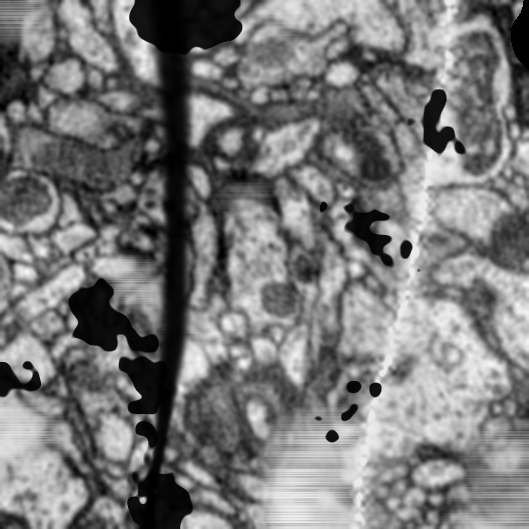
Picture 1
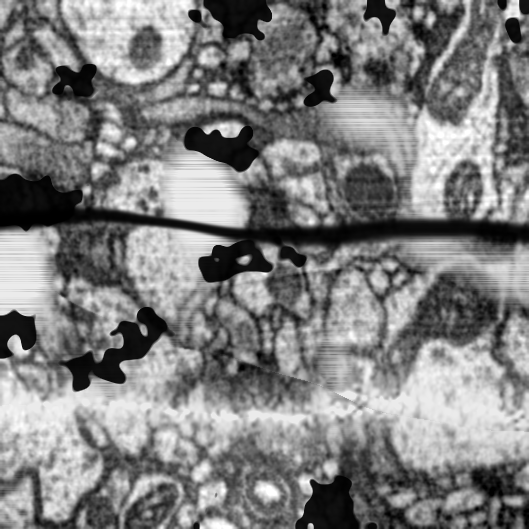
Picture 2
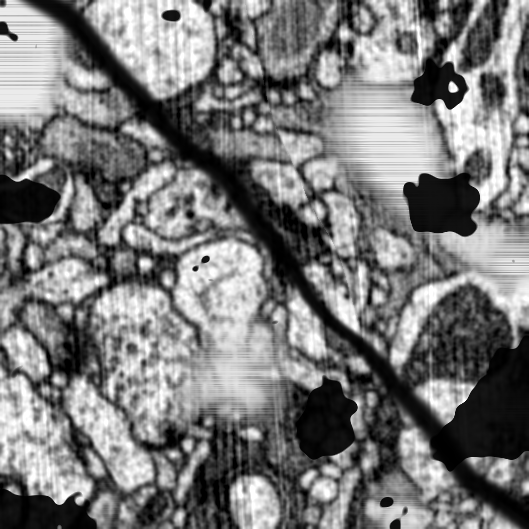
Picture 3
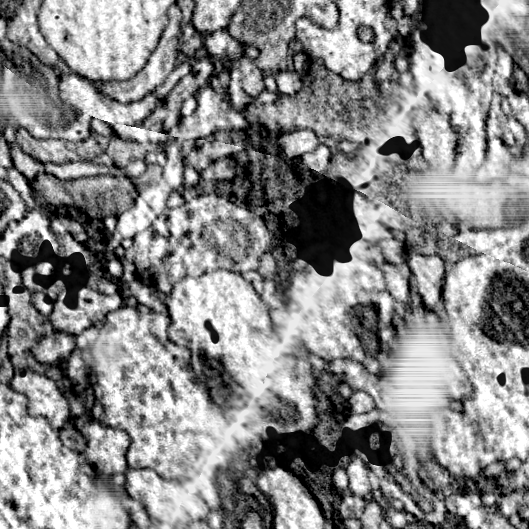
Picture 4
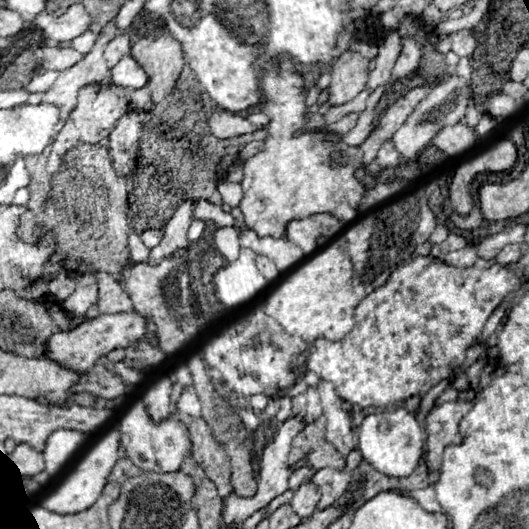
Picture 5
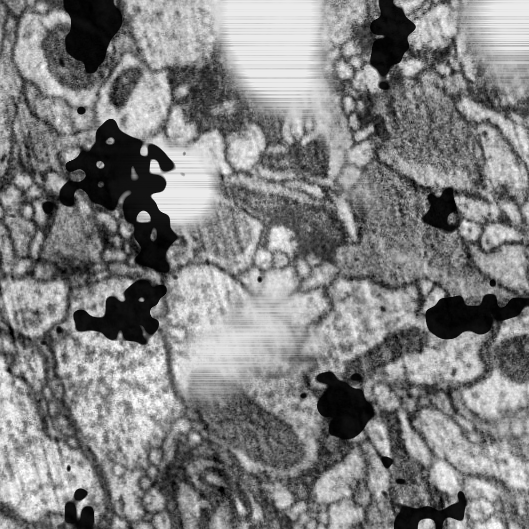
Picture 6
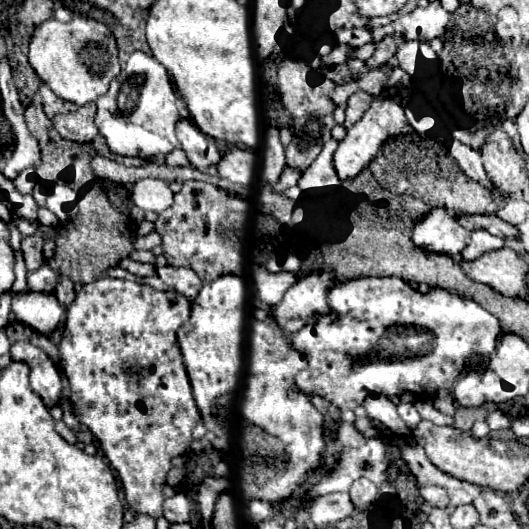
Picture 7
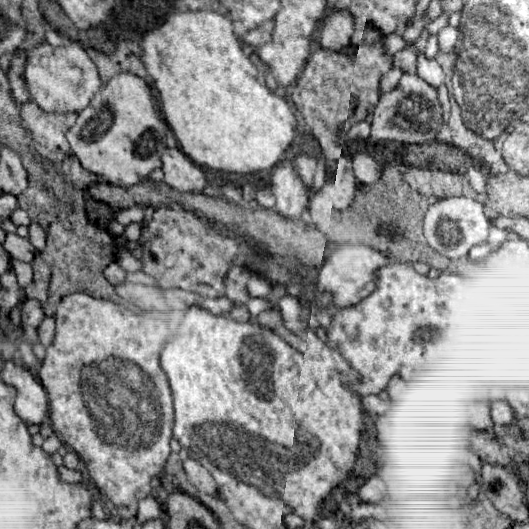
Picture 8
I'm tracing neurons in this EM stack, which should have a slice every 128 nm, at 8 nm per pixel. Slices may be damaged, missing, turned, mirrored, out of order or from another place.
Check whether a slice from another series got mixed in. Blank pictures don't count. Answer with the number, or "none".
none

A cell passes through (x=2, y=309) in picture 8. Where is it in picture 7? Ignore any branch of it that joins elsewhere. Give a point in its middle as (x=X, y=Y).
(x=33, y=247)

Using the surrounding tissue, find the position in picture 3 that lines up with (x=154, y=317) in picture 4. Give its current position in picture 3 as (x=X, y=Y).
(x=159, y=287)

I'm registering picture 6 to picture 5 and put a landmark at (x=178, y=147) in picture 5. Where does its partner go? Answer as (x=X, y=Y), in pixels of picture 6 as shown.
(x=417, y=237)

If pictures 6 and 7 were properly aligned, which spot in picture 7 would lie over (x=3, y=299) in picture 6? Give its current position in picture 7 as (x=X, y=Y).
(x=17, y=299)

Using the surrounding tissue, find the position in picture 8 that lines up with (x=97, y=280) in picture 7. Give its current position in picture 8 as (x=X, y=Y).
(x=76, y=294)

